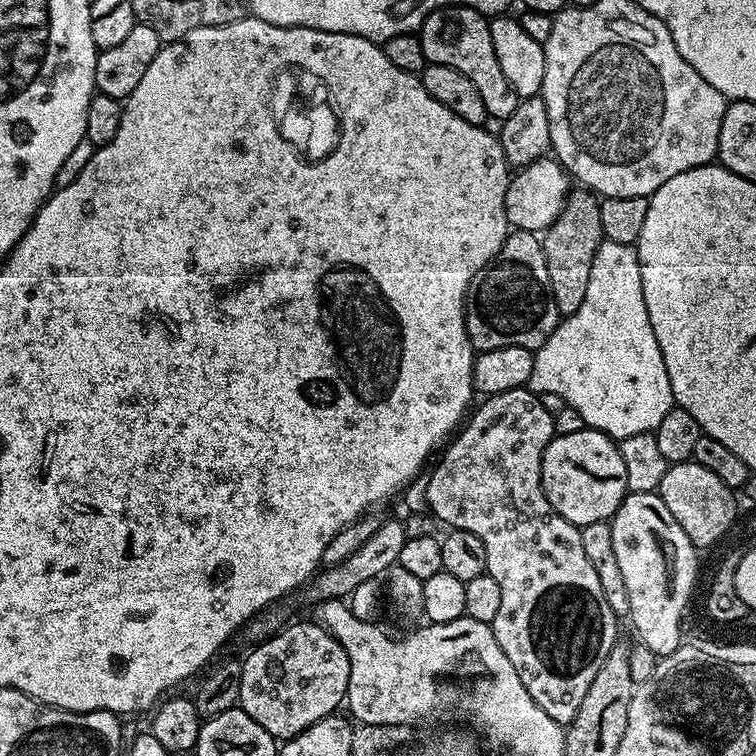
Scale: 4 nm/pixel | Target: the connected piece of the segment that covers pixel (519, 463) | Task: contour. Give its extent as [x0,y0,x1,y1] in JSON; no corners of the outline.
[426,387,618,726]

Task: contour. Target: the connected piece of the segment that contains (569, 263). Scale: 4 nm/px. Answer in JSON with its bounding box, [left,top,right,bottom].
[542,190,604,317]

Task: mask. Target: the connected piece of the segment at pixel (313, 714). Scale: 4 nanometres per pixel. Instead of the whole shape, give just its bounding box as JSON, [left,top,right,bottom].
[239,631,352,742]

